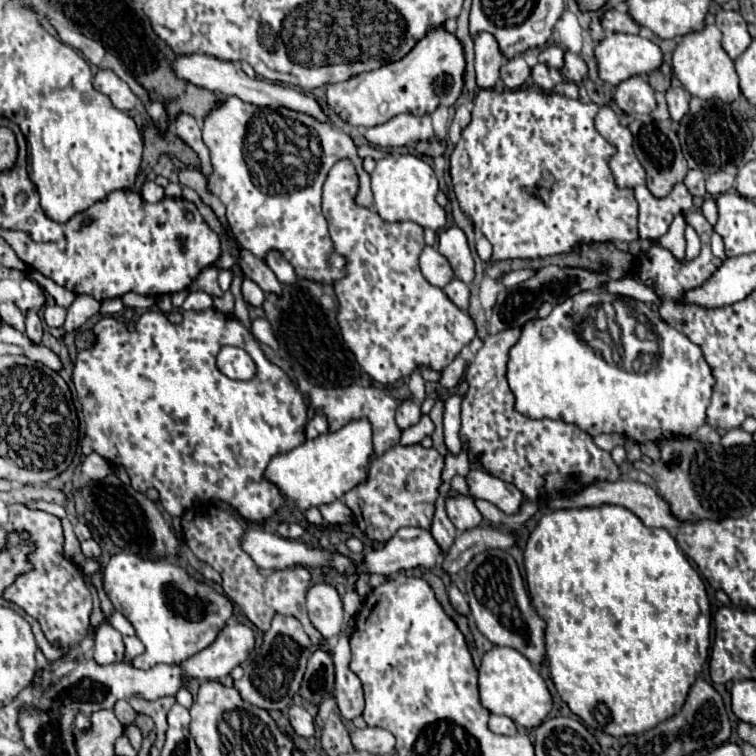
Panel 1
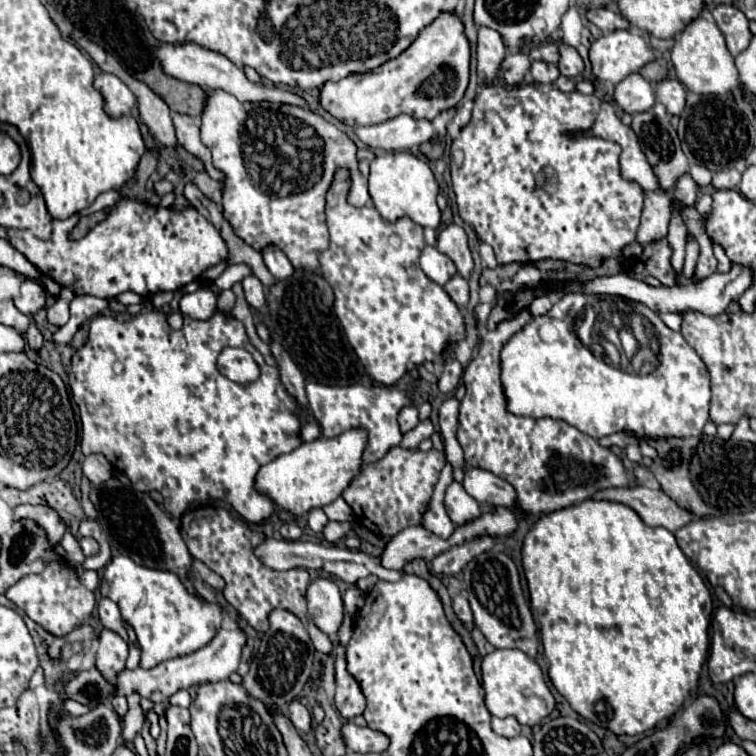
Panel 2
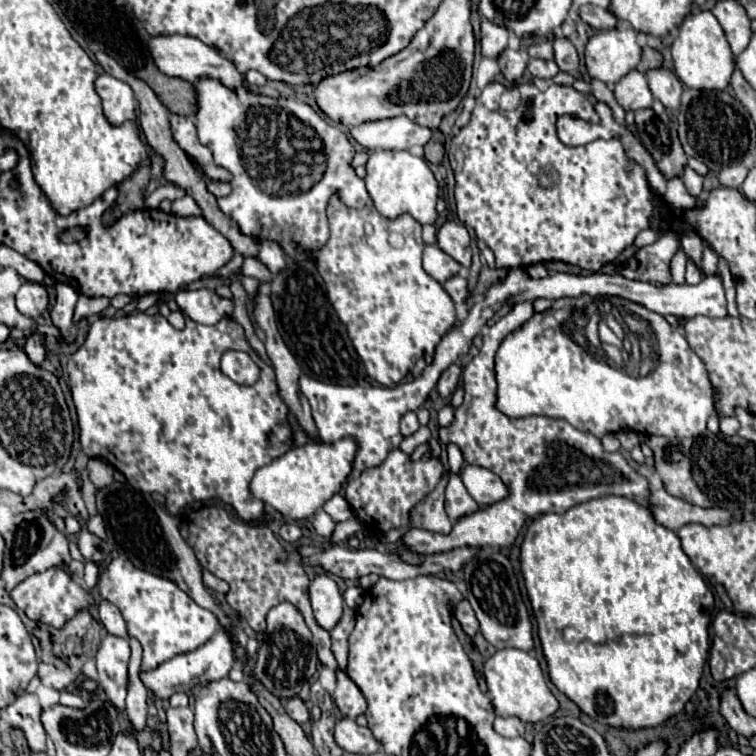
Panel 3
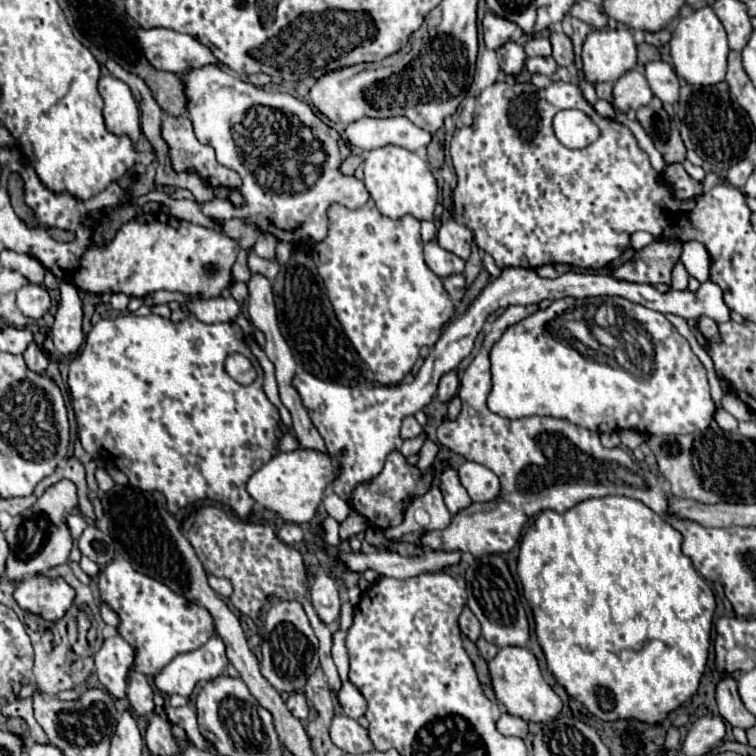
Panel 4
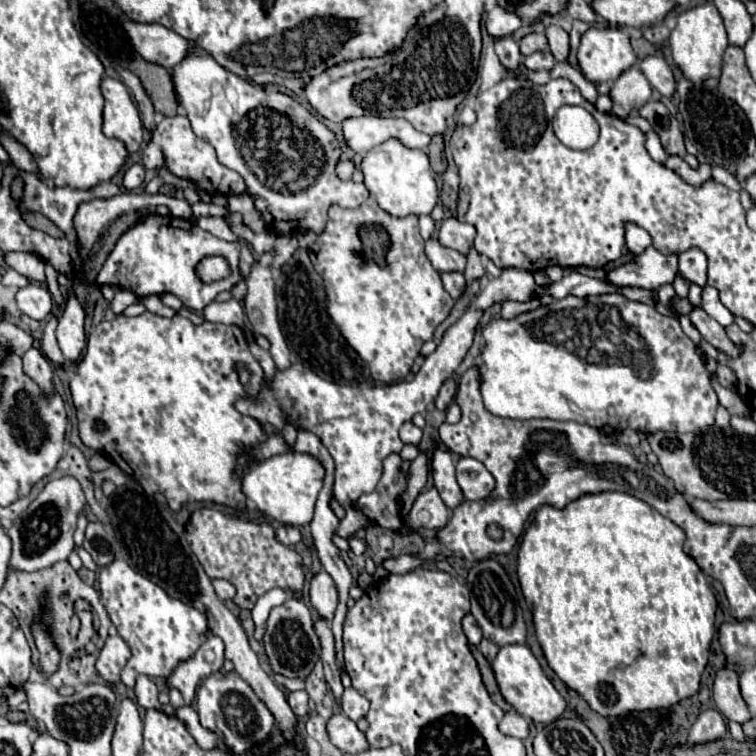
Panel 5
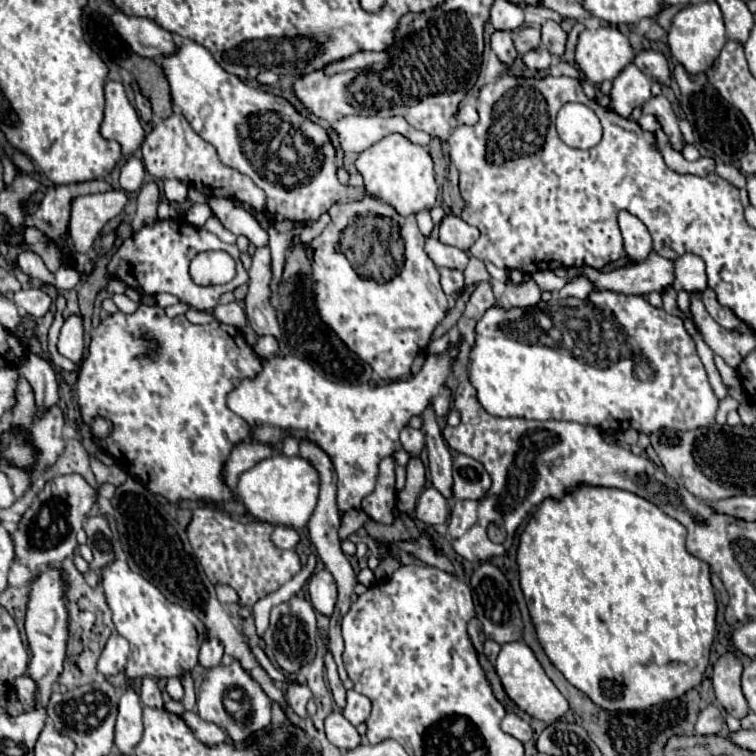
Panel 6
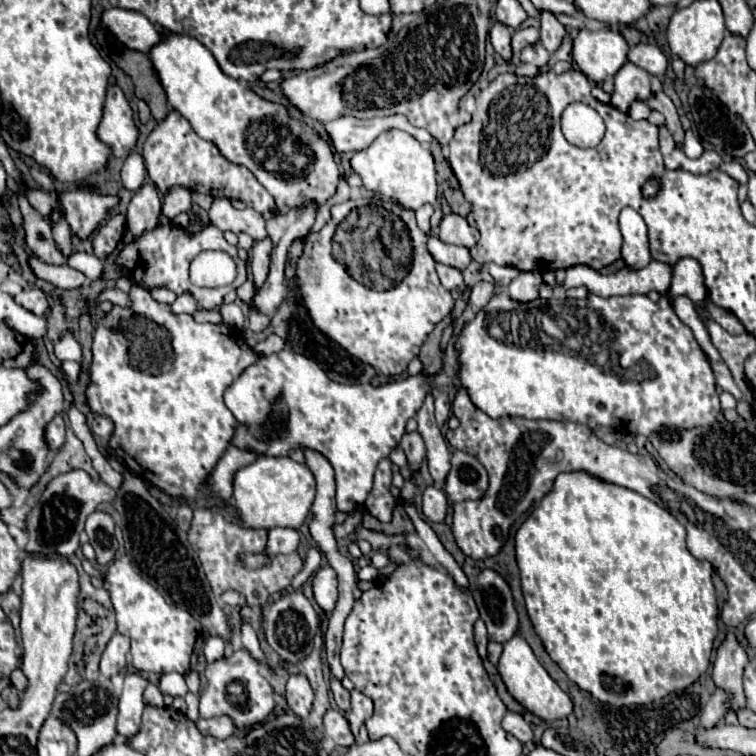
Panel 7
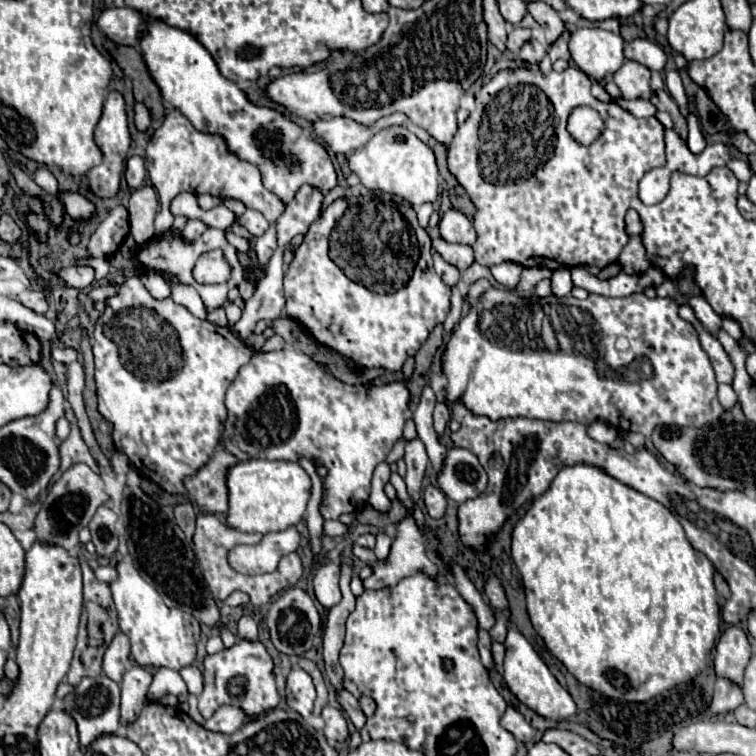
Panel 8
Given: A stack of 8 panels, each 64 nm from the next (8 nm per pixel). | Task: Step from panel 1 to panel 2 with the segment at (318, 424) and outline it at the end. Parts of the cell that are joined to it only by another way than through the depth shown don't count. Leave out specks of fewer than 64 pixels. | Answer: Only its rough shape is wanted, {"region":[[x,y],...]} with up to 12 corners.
{"region":[[318,422],[302,424],[302,442],[312,442],[320,438]]}

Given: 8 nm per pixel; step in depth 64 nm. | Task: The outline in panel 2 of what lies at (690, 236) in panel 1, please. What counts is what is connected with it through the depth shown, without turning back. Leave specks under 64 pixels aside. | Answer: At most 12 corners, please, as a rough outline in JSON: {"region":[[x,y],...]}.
{"region":[[694,238],[686,244],[684,278],[694,280],[698,242]]}

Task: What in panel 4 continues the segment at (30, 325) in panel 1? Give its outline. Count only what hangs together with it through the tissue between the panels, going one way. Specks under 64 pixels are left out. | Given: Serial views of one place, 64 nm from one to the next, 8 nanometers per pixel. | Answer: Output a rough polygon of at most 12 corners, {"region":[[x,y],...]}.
{"region":[[34,342],[24,360],[32,372],[46,374],[50,358]]}

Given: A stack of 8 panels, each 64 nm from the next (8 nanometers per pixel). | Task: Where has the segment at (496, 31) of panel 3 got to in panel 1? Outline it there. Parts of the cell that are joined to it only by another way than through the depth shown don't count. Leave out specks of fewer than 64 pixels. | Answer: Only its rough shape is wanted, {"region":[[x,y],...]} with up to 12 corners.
{"region":[[490,32],[476,44],[476,84],[494,88],[504,56]]}

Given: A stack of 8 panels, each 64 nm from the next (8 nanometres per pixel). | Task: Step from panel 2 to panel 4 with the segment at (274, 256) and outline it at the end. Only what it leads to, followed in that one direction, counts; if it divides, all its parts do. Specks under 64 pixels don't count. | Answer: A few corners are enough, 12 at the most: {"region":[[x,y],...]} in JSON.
{"region":[[260,234],[254,252],[266,260],[274,258],[276,238]]}

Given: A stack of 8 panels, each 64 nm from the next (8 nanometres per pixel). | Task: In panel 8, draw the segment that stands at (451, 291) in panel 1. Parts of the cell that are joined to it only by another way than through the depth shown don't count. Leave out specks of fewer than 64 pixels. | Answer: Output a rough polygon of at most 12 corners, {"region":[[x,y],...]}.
{"region":[[436,250],[434,268],[448,286],[458,284],[460,272]]}

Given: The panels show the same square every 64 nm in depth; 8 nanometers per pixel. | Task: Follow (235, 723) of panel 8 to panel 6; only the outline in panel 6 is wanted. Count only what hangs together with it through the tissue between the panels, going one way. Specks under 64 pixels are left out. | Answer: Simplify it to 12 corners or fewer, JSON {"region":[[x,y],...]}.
{"region":[[196,712],[182,714],[194,734],[208,742],[226,742],[228,732],[202,720]]}

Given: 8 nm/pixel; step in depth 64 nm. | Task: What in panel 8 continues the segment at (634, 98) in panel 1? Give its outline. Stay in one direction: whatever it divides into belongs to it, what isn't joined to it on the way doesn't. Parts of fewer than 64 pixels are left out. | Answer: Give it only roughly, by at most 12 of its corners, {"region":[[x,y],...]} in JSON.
{"region":[[626,60],[614,74],[624,98],[650,98],[650,70]]}

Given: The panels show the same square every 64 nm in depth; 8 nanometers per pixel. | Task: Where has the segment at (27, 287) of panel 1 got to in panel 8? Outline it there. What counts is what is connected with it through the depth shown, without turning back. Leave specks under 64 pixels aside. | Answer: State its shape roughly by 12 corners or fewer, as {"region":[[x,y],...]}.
{"region":[[26,290],[18,300],[38,314],[48,310],[44,292]]}

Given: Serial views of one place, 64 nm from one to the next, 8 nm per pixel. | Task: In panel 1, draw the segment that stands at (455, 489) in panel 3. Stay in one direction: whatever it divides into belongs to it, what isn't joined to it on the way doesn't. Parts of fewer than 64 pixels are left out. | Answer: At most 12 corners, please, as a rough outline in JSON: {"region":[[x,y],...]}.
{"region":[[448,496],[446,512],[460,532],[482,524],[470,496]]}

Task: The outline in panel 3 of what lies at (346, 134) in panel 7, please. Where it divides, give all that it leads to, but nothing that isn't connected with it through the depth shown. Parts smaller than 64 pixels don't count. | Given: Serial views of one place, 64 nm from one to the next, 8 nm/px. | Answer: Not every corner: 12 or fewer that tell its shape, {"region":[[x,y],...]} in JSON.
{"region":[[406,116],[362,122],[350,136],[366,150],[424,157],[432,132]]}

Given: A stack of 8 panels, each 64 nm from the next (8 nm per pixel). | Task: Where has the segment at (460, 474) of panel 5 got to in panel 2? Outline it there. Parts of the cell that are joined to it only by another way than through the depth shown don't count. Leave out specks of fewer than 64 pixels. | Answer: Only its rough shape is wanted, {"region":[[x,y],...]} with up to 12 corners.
{"region":[[468,468],[462,484],[480,504],[510,508],[514,488],[488,470]]}

